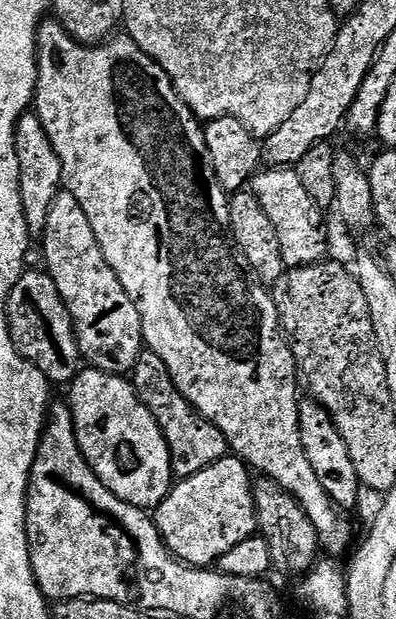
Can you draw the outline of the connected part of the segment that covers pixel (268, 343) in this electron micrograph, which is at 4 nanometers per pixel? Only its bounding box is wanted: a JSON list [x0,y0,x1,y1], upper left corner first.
[34,20,352,556]

